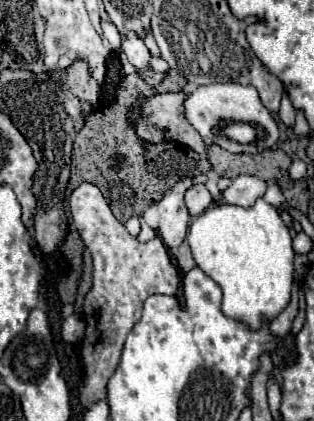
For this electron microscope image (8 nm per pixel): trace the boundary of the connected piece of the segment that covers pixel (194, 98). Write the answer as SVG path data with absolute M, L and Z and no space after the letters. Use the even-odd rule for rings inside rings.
M233 82L199 86L197 90L193 90L185 98L183 108L185 108L185 118L203 136L203 140L205 142L211 142L211 144L217 144L217 146L225 148L227 152L235 152L235 154L243 154L243 152L257 154L257 152L263 152L263 150L271 148L279 140L277 124L275 124L271 112L261 104L259 94L257 94L257 90L253 86L241 86L241 84L233 84ZM221 122L247 122L247 124L251 124L257 130L257 138L251 144L239 144L235 140L229 140L227 136L221 136L215 130L215 126L219 126Z

